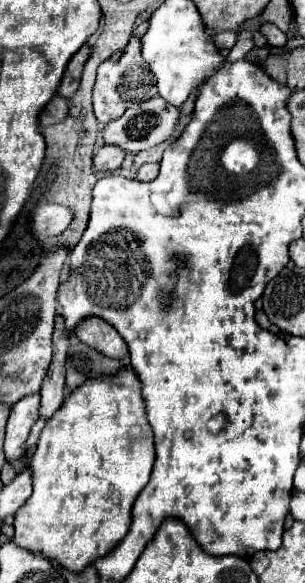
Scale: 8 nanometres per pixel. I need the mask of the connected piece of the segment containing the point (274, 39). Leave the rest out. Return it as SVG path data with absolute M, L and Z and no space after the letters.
M263 24L261 26L261 32L267 36L267 40L269 40L269 46L279 46L279 48L283 48L285 44L287 44L287 34L283 34L275 24Z

